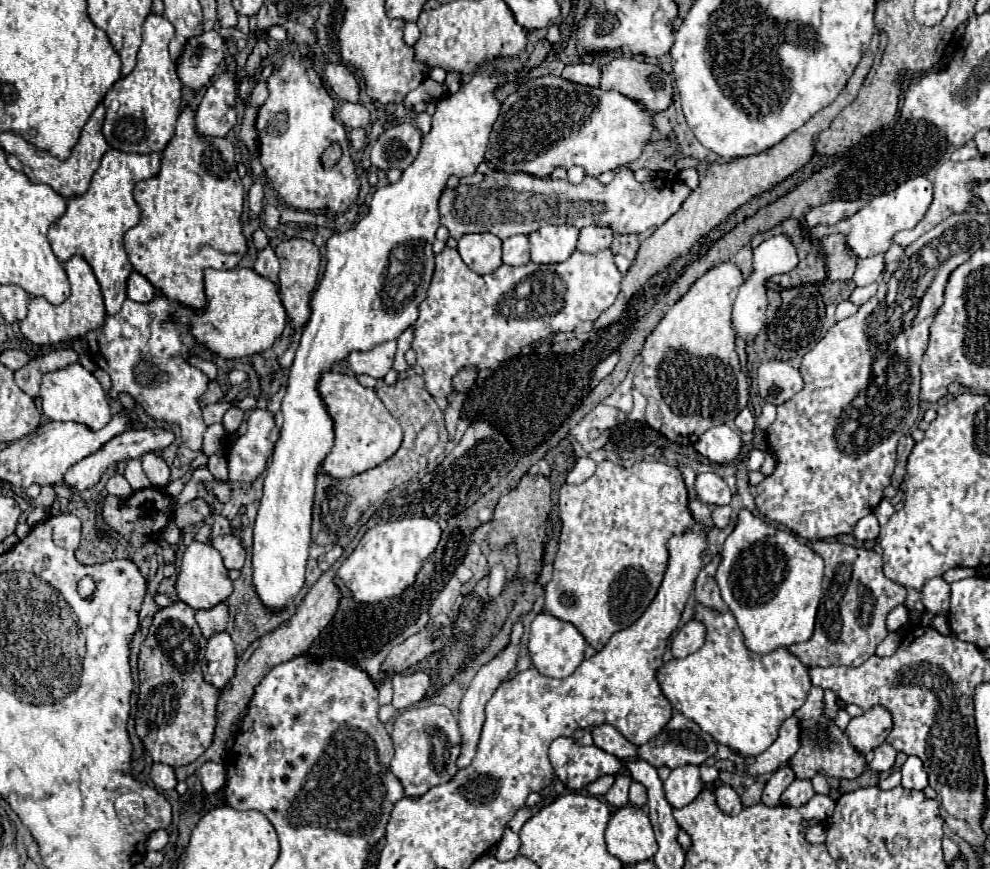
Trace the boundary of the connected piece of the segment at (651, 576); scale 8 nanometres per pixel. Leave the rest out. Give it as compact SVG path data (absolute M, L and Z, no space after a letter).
M603 460L603 462L597 464L595 474L591 478L587 478L583 484L579 484L579 486L563 484L561 496L559 496L559 518L563 522L563 528L561 528L561 536L559 536L559 552L555 556L555 562L553 562L553 578L545 586L545 610L549 614L553 614L555 618L571 622L583 634L587 644L591 644L595 650L601 650L607 644L607 640L611 638L613 632L631 626L647 610L647 606L655 598L655 594L657 594L657 590L661 586L665 568L667 568L667 560L669 560L667 540L671 536L683 534L683 532L687 532L687 530L691 530L695 526L695 518L691 516L689 506L687 506L687 488L685 488L685 482L683 482L683 474L681 474L681 470L677 466L657 462L657 460L637 462L637 464L629 466L629 468L623 468L621 464L615 464L615 462L609 462L609 460Z

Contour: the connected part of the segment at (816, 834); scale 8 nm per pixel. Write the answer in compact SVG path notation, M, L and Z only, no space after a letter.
M815 824L815 826L811 826L809 830L807 830L807 840L811 842L811 844L821 844L821 842L825 842L825 834L827 834L827 830L825 830L825 824Z

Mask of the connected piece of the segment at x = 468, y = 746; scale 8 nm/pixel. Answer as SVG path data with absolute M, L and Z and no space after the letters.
M517 622L513 632L511 632L511 644L497 656L493 658L489 664L485 664L473 678L471 686L467 688L463 700L461 700L461 706L459 706L459 732L461 732L461 756L457 758L457 768L467 768L475 756L475 750L477 750L477 744L479 744L479 736L481 736L481 726L485 722L485 704L489 702L489 698L493 696L493 692L497 690L497 686L509 676L509 672L515 668L515 662L517 662L517 654L519 654L519 638L523 634L523 622Z

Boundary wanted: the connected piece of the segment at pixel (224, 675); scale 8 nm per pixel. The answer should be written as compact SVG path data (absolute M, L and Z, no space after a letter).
M217 632L209 638L207 654L203 662L203 676L217 688L223 688L235 672L237 652L227 632Z

